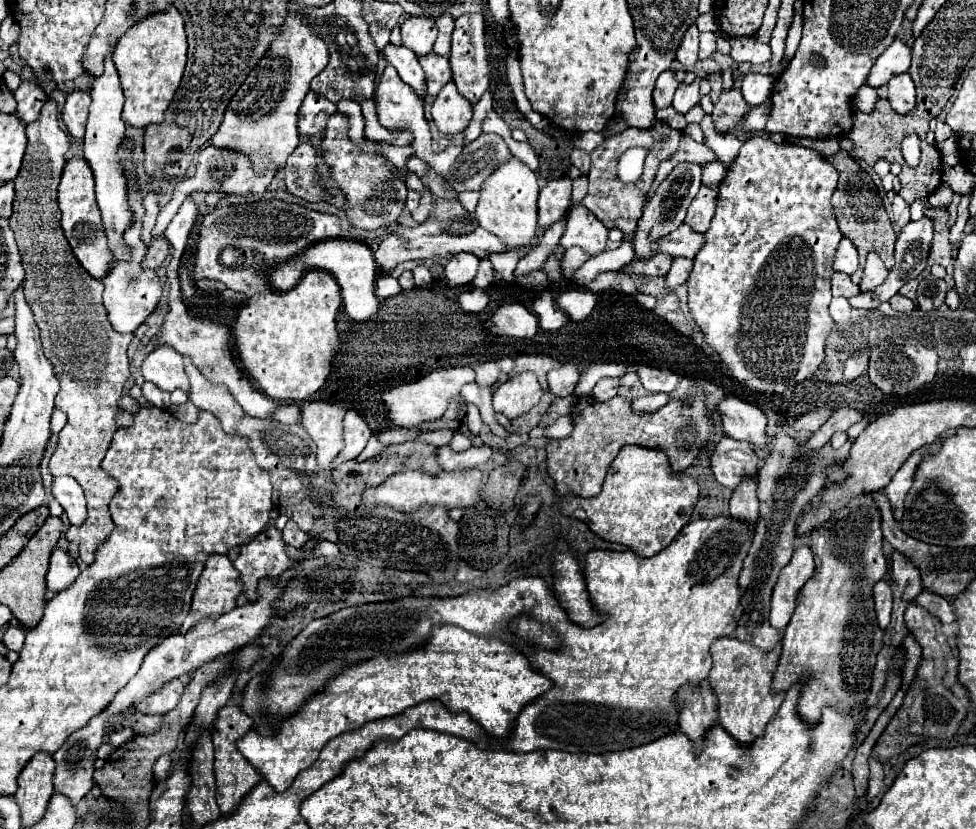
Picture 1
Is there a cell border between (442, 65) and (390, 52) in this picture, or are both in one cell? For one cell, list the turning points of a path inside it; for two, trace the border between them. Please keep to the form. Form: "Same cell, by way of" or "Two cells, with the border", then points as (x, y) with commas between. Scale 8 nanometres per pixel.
Two cells, with the border (418, 57), (419, 65), (423, 68), (423, 73), (426, 77), (426, 88), (428, 94)

